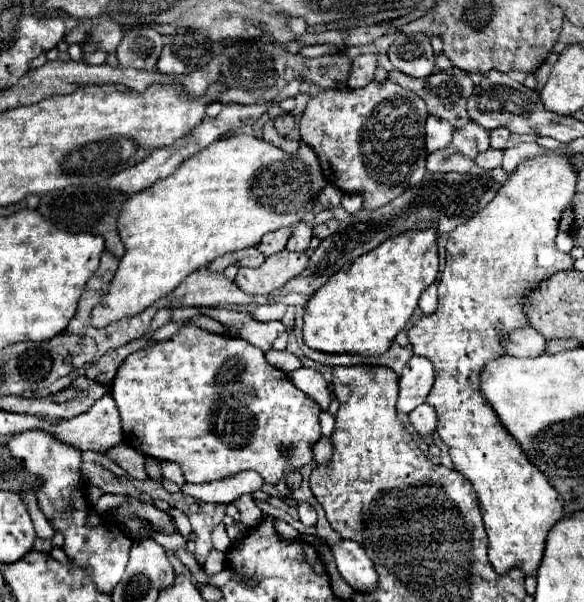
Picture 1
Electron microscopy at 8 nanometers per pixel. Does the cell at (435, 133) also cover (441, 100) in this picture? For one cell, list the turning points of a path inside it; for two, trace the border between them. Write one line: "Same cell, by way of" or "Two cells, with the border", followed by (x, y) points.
Two cells, with the border (429, 115), (451, 122), (452, 126), (454, 126), (455, 129)

